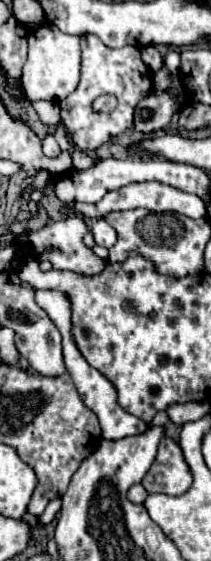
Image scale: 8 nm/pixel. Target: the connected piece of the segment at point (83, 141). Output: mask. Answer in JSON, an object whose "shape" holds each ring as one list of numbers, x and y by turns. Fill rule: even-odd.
{"shape":[[93,34,81,36,81,80,75,92,67,96,67,106,61,108,61,120,67,128,67,132,73,138,73,144,87,152,97,150,101,144,109,142,117,134,125,132,133,126,133,110,141,98,145,98,151,92,151,70,147,64,143,64,139,56,139,48,135,46,123,46,123,48,109,48],[101,94,113,94,117,98,117,108,109,114,93,112,91,104]]}

